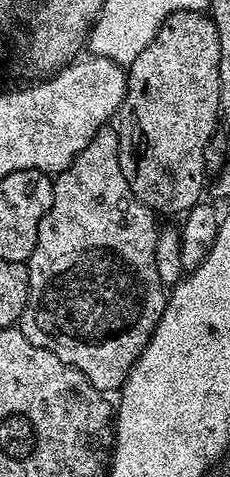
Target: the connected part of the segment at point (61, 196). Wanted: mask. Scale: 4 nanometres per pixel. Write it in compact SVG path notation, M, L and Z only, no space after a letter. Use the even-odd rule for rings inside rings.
M99 129L71 166L56 173L51 210L39 222L35 250L27 261L29 297L19 321L27 342L51 350L55 358L75 366L91 386L106 394L116 393L124 384L131 366L143 354L167 299L167 288L161 285L157 269L158 217L127 186L119 162L121 141L111 129Z

